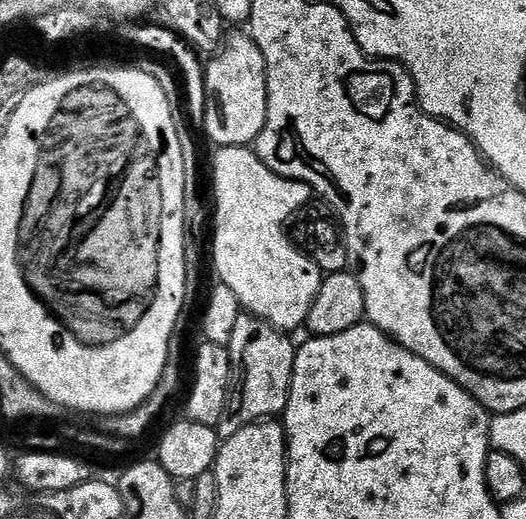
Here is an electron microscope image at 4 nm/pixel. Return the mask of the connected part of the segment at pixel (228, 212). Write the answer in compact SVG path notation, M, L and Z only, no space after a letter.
M225 145L214 152L216 278L237 295L246 312L284 331L302 330L325 275L311 256L287 238L283 224L313 197L313 190L277 175L250 148Z

